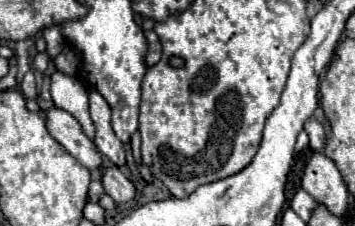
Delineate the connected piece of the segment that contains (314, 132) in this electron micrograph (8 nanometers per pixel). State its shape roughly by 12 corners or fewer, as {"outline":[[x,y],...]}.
{"outline":[[312,117],[304,129],[310,135],[310,149],[322,151],[326,133],[322,123]]}

